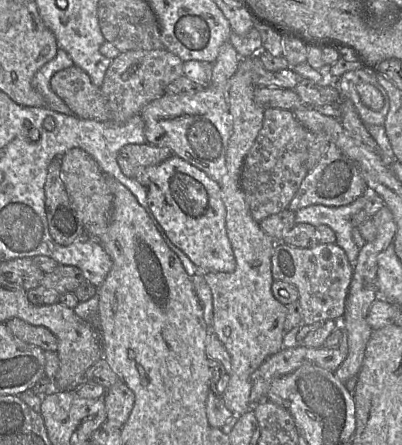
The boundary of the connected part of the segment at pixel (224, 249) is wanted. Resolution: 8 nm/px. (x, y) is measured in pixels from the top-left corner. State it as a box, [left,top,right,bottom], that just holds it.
[134,156,236,273]

